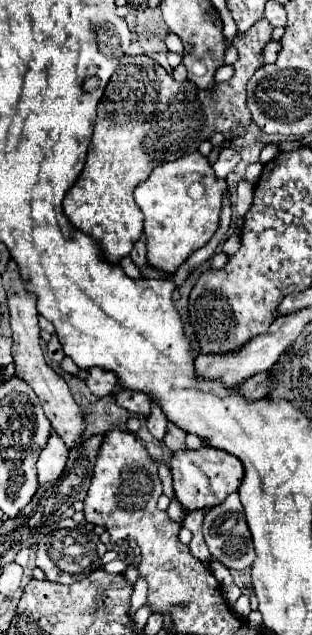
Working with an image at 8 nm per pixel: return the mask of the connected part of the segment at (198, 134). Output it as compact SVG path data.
M260 19L248 31L232 39L232 45L238 49L238 61L234 63L236 73L214 91L202 91L190 81L174 81L162 65L146 55L120 57L118 69L112 73L98 103L86 165L64 197L64 213L70 223L94 237L108 261L118 263L132 251L142 235L144 217L132 197L132 189L146 181L154 167L198 151L198 145L208 141L214 133L222 133L228 139L236 123L242 125L240 137L248 133L252 117L246 107L246 83L256 69L264 65L262 51L272 39L272 29L266 19Z

